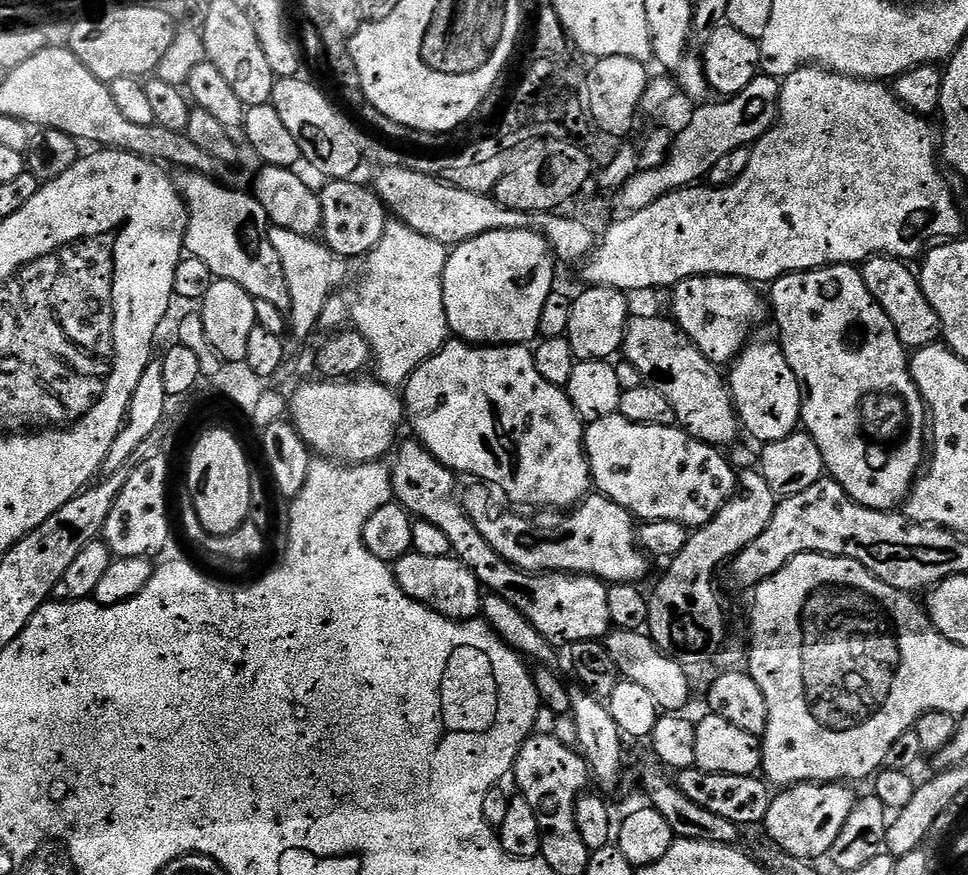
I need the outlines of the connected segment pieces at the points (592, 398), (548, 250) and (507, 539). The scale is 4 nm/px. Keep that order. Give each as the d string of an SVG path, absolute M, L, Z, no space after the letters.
M606 360L579 361L574 366L574 374L570 374L570 382L566 391L574 410L585 422L606 418L613 415L618 409L619 415L639 424L667 424L669 426L676 424L676 415L670 402L666 402L666 398L662 398L662 394L658 390L649 388L647 383L639 384L634 390L622 395L615 367Z
M529 228L494 230L455 245L449 251L442 282L442 298L446 306L449 333L469 344L481 346L531 345L540 336L542 306L546 306L546 298L550 298L554 291L555 284L552 283L556 280L556 267L558 261L552 245L548 243L548 237L531 232Z
M483 482L469 484L472 485L464 493L459 493L460 505L482 538L486 538L486 542L490 542L490 546L506 558L506 562L523 572L595 576L608 584L640 582L648 572L650 560L640 547L637 521L632 513L608 496L589 494L571 510L544 510L535 520L532 516L519 516L516 512L500 512L496 516L495 506L488 504L489 485Z

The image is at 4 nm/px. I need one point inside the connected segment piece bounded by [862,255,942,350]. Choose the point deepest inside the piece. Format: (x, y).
(897, 289)

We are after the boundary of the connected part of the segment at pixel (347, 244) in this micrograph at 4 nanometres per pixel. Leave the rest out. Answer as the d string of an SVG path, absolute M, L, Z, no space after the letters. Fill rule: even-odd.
M352 178L328 180L325 188L321 187L318 192L322 206L322 240L328 250L340 258L367 257L368 253L373 252L378 246L390 223L390 213L384 207L384 201L371 187L363 188L362 185L355 184L356 182Z

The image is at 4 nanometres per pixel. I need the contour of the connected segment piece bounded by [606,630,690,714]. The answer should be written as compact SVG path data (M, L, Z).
M612 630L606 637L610 658L618 666L621 677L630 682L638 682L658 702L661 713L678 714L685 711L690 700L690 678L685 665L676 661L675 656L668 656L659 648L647 631Z

